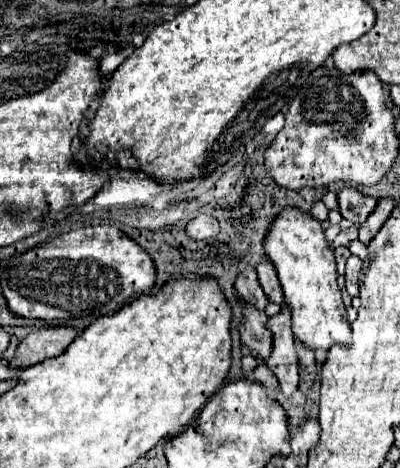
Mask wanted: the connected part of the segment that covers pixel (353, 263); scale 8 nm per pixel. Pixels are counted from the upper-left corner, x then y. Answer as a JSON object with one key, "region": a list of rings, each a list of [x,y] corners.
{"region":[[[350,257],[346,263],[346,289],[350,297],[358,297],[358,273],[360,273],[362,261],[358,257]]]}

